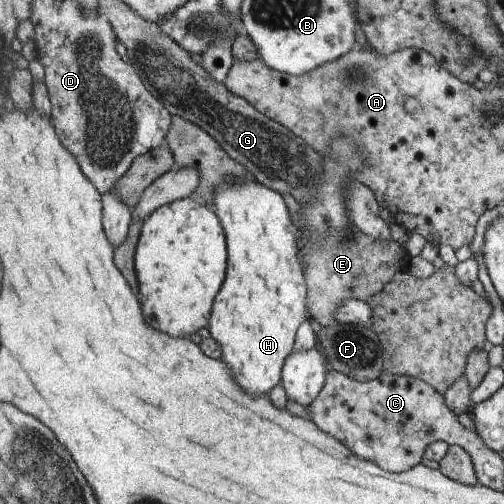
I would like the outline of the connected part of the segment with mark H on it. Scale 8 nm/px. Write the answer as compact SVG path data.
M255 178L242 183L223 183L217 191L214 192L214 204L210 207L217 214L222 221L223 228L226 232L228 242L228 270L226 272L226 282L222 286L222 291L216 296L214 302L212 317L207 328L211 336L223 347L223 359L238 380L238 383L251 394L259 392L259 394L271 392L279 383L282 382L282 372L287 358L295 351L296 339L298 330L302 324L307 321L307 307L308 307L308 282L305 280L304 270L301 270L301 262L299 262L302 250L297 250L297 226L291 218L291 212L287 208L287 202L283 198L283 193L277 192L263 183L260 183Z

